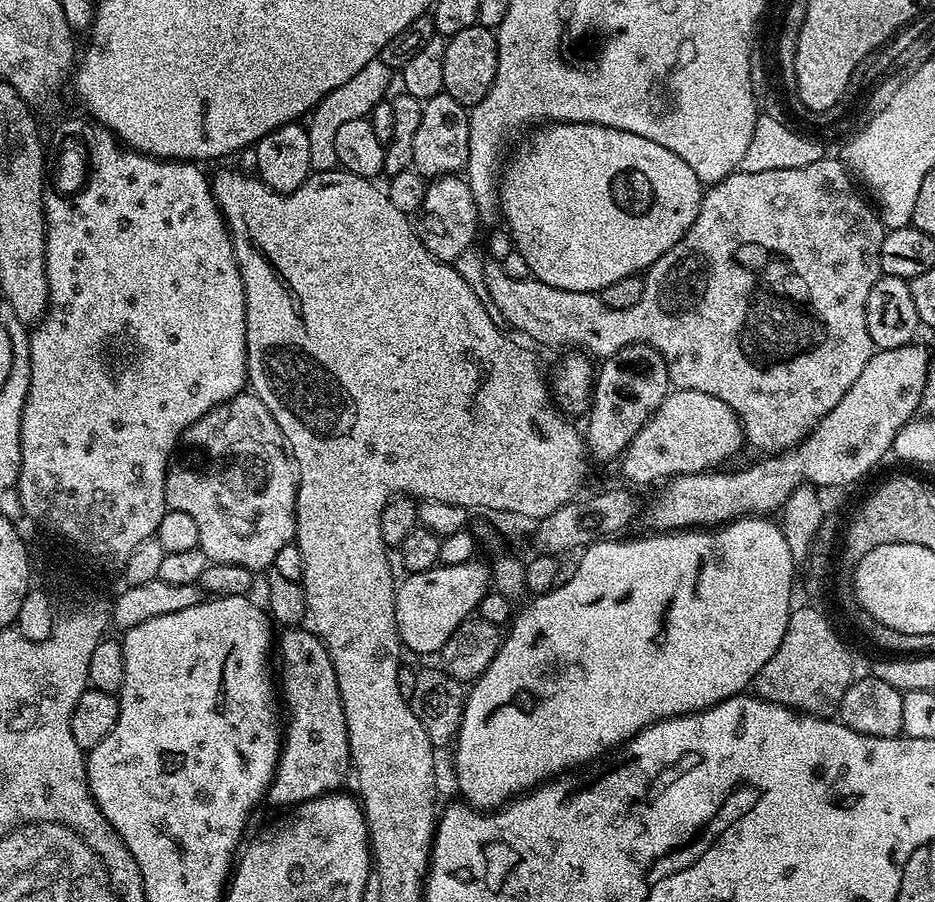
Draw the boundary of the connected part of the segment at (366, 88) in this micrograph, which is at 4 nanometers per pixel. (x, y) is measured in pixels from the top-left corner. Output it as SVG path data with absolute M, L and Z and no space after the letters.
M379 58L366 62L366 66L362 66L362 70L354 74L354 78L342 82L338 90L330 90L330 94L326 94L326 98L322 98L312 109L306 120L312 172L330 172L337 167L334 134L338 134L338 130L345 122L365 119L372 108L389 95L388 87L392 84L392 76L394 76L393 69L387 68Z

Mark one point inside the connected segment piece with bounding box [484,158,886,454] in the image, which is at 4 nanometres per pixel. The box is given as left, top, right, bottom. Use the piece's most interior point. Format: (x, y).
(762, 303)

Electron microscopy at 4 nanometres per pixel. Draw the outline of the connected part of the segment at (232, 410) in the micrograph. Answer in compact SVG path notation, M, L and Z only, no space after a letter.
M245 390L198 418L180 435L180 443L168 462L164 503L171 510L190 514L198 526L198 547L214 564L246 566L253 574L271 569L282 546L296 539L296 469L286 451L284 435L266 406Z

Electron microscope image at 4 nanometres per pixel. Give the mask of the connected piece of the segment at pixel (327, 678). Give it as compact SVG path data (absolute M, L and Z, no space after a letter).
M285 627L278 636L278 652L280 648L280 672L278 668L278 692L282 697L282 704L288 707L288 720L286 716L286 723L282 728L282 743L280 745L280 757L276 763L276 773L272 779L271 786L268 787L268 795L266 797L267 803L277 804L278 807L287 809L289 806L295 806L313 800L319 796L326 795L327 792L334 792L345 787L344 779L349 779L350 776L350 761L352 755L350 754L350 746L348 745L348 731L346 730L346 718L342 710L342 698L338 694L338 678L334 674L334 662L330 662L330 654L328 647L320 640L320 637L315 632L309 630L307 627Z

